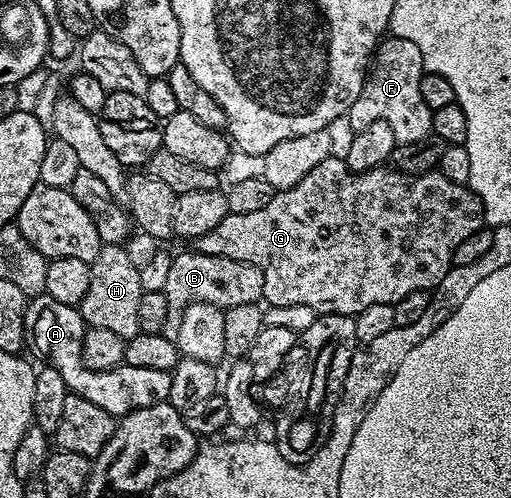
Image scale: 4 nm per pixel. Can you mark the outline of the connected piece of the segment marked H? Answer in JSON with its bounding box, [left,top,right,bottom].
[80,245,140,339]

